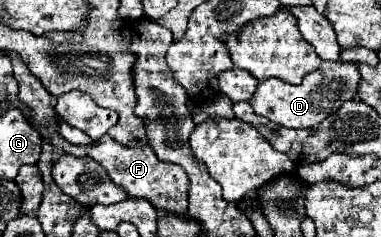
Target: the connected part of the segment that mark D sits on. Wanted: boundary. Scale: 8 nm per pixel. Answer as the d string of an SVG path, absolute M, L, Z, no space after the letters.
M323 60L321 68L313 70L303 78L299 86L287 84L279 78L269 78L259 82L255 96L251 98L251 106L259 116L265 116L287 128L311 128L321 124L329 114L343 106L347 100L357 98L361 74L355 62L331 62Z

